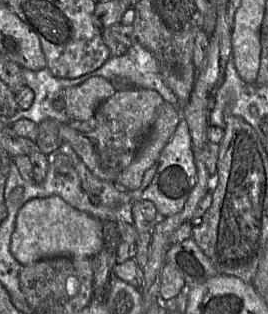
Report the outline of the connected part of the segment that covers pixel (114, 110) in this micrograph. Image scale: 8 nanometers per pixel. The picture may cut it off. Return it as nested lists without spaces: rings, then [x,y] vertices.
[[[143,88],[119,90],[97,107],[94,114],[97,125],[94,130],[82,132],[71,128],[69,124],[48,119],[38,124],[37,136],[32,140],[37,142],[40,136],[47,134],[58,135],[63,143],[72,146],[93,175],[101,180],[114,182],[136,156],[164,103],[165,100],[154,90]]]

